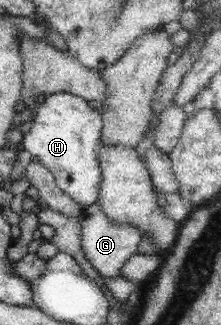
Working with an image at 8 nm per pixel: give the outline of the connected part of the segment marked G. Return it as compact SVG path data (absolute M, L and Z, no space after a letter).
M99 204L91 205L83 213L81 244L84 255L102 276L111 278L119 276L121 267L137 252L143 232L130 224L123 224L123 226L113 224Z

